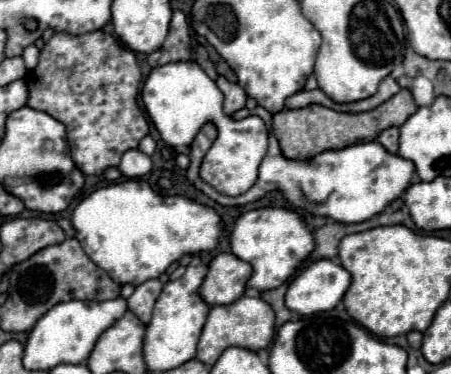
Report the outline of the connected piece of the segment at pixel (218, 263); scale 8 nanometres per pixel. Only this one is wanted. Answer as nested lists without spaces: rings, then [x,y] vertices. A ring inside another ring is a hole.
[[[223,252],[217,254],[209,262],[209,270],[199,288],[199,296],[209,304],[229,304],[243,296],[245,282],[251,274],[251,266],[233,258],[233,254]]]

